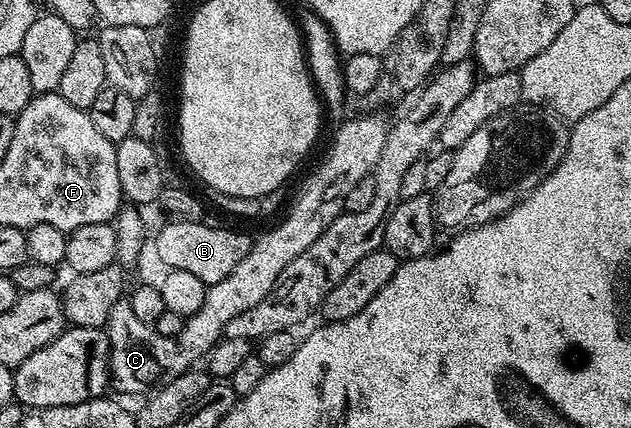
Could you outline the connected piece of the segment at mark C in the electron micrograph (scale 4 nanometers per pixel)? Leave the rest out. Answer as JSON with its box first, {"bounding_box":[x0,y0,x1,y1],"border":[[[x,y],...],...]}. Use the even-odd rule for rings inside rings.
{"bounding_box":[107,114,390,395],"border":[[[369,114],[373,115],[365,115],[362,119],[346,118],[336,128],[338,131],[333,135],[329,156],[322,161],[321,168],[310,177],[305,192],[294,201],[289,216],[278,227],[271,228],[266,235],[261,235],[258,239],[254,238],[247,257],[243,257],[243,261],[239,261],[239,265],[235,265],[231,274],[223,277],[223,281],[212,284],[206,290],[203,305],[195,314],[186,318],[183,329],[177,338],[159,337],[159,333],[153,330],[150,324],[139,321],[139,317],[135,317],[135,313],[131,313],[131,305],[128,301],[122,301],[113,306],[109,314],[107,334],[109,337],[109,378],[114,388],[118,387],[119,390],[126,391],[129,395],[137,395],[140,391],[148,392],[158,385],[170,383],[184,371],[190,370],[196,364],[193,363],[196,359],[204,360],[208,356],[209,350],[224,336],[225,326],[227,321],[231,321],[231,317],[239,317],[239,313],[247,313],[255,305],[259,305],[259,301],[263,301],[263,297],[267,297],[267,293],[271,293],[279,273],[283,273],[283,269],[287,269],[287,265],[291,265],[291,261],[295,261],[295,257],[299,257],[299,253],[303,253],[303,249],[310,247],[345,211],[347,193],[351,193],[351,189],[355,189],[355,185],[359,185],[359,181],[363,181],[363,177],[372,175],[375,165],[379,161],[379,153],[383,153],[383,141],[387,141],[390,124],[387,119],[385,123],[384,117],[381,116],[384,114]]]}

